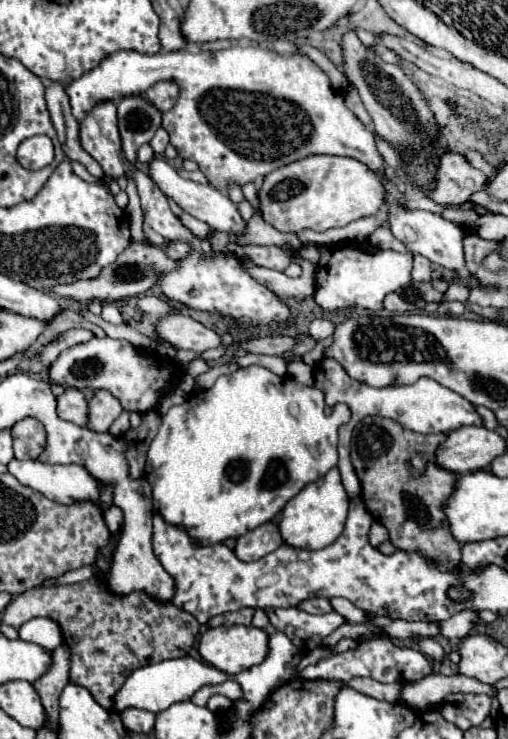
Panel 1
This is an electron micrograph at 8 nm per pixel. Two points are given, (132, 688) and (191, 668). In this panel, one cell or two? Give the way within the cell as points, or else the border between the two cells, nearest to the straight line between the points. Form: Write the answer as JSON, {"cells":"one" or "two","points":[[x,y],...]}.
{"cells":"one","points":[[162,680]]}

